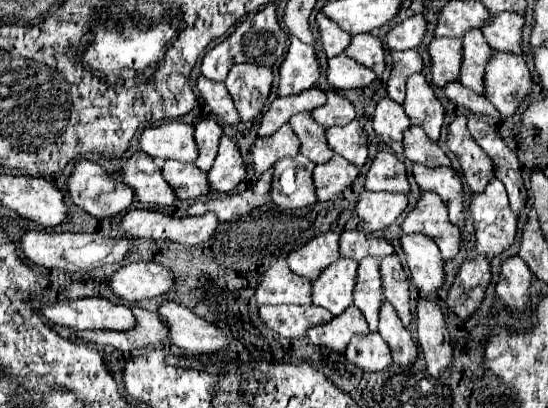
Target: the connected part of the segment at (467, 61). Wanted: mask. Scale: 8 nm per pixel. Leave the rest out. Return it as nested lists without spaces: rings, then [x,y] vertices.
[[[472,30],[470,34],[466,34],[466,38],[462,42],[464,42],[464,50],[462,50],[464,64],[462,64],[460,82],[466,88],[474,90],[476,94],[486,94],[484,74],[486,74],[486,64],[494,52],[480,30]]]

